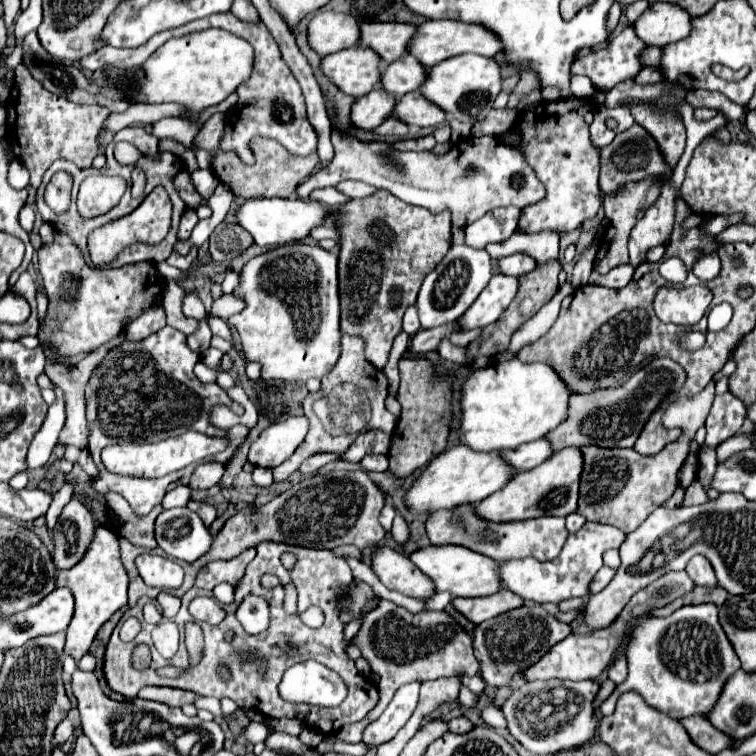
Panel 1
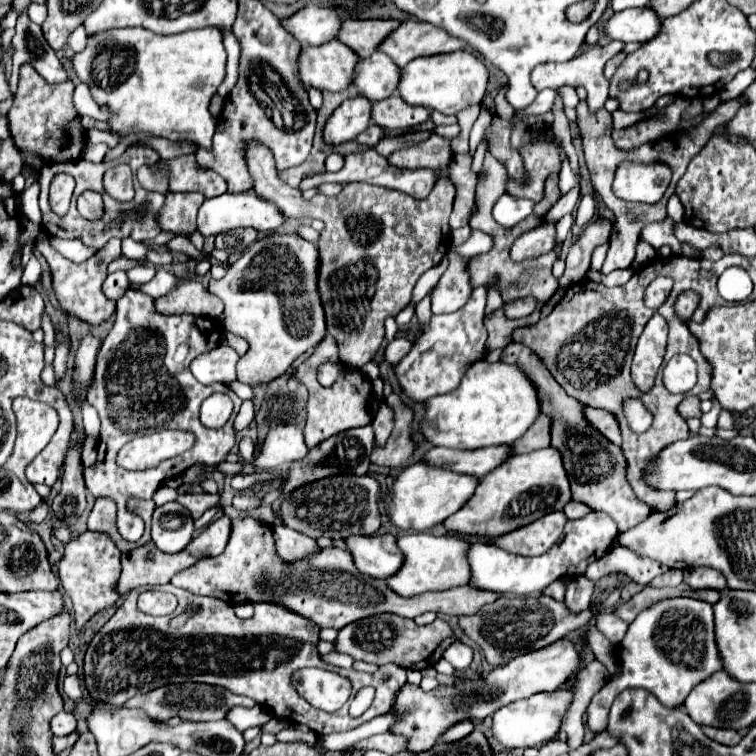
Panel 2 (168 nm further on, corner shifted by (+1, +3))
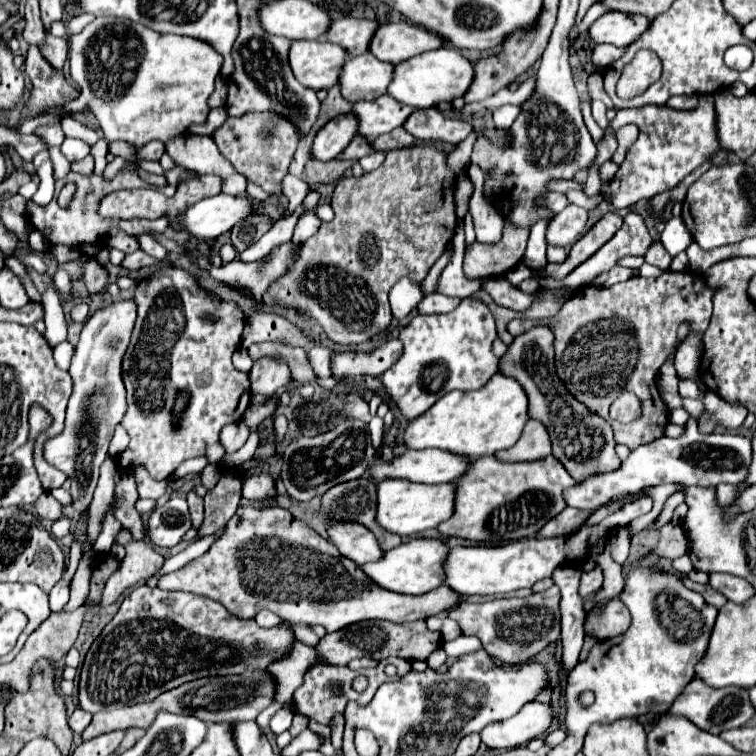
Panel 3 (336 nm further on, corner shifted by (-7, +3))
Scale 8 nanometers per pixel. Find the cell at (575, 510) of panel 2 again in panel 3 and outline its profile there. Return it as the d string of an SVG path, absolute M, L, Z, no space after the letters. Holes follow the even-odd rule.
M690 417L684 425L684 433L678 439L660 437L648 445L634 449L612 473L596 473L586 477L584 483L576 483L564 491L564 501L568 507L576 509L598 509L600 505L612 501L616 495L636 493L642 487L654 487L662 483L682 483L716 487L720 483L740 483L744 481L752 461L752 443L748 437L732 433L712 433L702 435L698 431L696 419Z

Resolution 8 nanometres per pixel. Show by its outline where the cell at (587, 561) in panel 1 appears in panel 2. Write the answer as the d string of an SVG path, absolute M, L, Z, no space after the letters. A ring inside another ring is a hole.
M588 513L582 519L568 521L562 533L560 543L556 543L548 553L538 557L522 557L514 553L506 553L500 547L494 547L486 541L476 541L468 551L468 561L472 569L472 581L470 585L500 593L516 593L516 595L528 595L528 593L540 593L556 579L564 577L578 577L586 573L586 567L606 555L612 549L614 537L618 535L616 523L606 513Z

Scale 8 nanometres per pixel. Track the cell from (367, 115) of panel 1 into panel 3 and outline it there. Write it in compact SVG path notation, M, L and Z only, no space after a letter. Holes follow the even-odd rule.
M352 113L340 115L328 121L322 129L318 129L314 143L310 147L310 157L314 157L316 161L336 159L354 135L356 135L356 117Z

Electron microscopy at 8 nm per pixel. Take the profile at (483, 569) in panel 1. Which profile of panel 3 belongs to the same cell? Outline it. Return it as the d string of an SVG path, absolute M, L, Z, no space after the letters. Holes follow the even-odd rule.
M412 539L408 543L402 543L386 551L380 561L364 563L362 571L368 575L370 581L380 585L382 589L406 595L422 595L440 587L440 583L444 581L442 565L446 555L448 555L448 545L438 539Z

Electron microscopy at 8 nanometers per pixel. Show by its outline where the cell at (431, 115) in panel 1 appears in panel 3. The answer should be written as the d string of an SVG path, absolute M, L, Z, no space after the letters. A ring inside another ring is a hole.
M380 95L376 101L356 101L352 105L352 113L358 119L358 135L368 139L376 139L400 127L412 111L412 107L400 105L400 101L390 95Z

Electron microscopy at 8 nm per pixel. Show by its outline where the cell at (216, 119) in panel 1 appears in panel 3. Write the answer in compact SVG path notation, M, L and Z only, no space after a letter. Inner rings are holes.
M220 75L220 77L216 79L216 89L214 89L212 97L208 99L208 105L210 105L210 107L222 107L224 101L226 101L226 79Z

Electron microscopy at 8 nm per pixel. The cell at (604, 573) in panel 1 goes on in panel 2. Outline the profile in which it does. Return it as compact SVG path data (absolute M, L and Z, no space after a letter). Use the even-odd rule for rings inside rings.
M584 575L566 579L566 607L574 613L588 609L594 587L596 587L596 583L586 579Z

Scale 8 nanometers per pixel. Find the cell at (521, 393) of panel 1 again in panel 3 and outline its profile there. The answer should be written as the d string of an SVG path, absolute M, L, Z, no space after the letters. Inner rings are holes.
M496 373L482 389L460 393L452 391L444 395L432 409L420 417L408 421L404 431L404 443L408 449L438 447L442 451L462 457L494 455L500 449L512 447L528 421L528 397L520 383L512 377Z

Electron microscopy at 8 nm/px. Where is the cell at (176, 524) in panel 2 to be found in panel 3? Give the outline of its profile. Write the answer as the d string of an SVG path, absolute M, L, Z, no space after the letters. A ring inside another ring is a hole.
M172 495L164 505L158 505L146 523L146 535L154 547L174 547L190 529L190 513L186 499Z

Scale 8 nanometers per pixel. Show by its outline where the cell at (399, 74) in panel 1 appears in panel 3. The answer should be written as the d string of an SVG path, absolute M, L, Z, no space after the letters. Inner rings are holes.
M370 53L346 59L346 65L342 65L338 77L340 93L350 103L362 99L372 101L378 95L384 95L390 81L392 81L392 65L378 61Z

